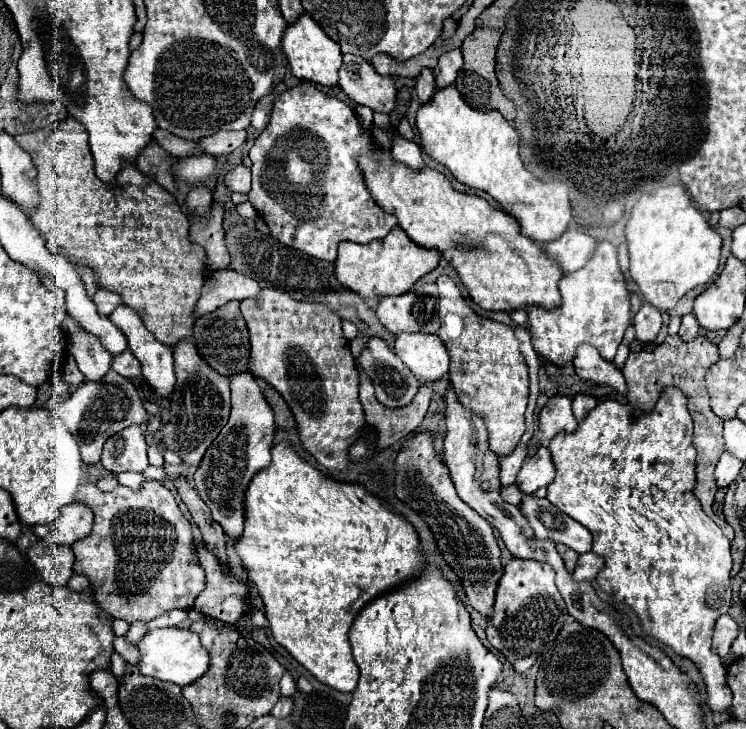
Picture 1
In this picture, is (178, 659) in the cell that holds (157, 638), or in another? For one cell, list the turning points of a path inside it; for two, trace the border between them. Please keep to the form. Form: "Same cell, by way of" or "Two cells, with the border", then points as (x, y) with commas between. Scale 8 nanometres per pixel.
Same cell, by way of (162, 650)

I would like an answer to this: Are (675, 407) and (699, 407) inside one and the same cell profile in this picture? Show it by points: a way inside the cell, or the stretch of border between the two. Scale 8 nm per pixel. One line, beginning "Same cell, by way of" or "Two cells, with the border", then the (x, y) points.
Two cells, with the border (636, 409), (650, 412), (662, 396), (665, 386), (680, 388), (680, 391), (686, 396), (687, 406), (693, 419), (693, 444), (695, 447)

